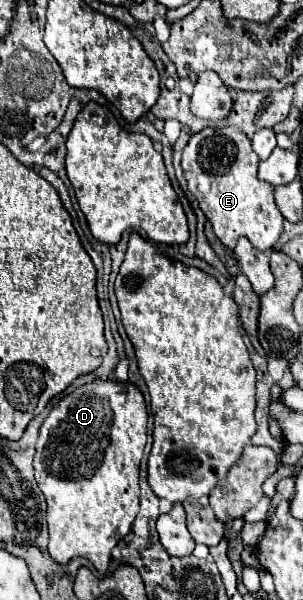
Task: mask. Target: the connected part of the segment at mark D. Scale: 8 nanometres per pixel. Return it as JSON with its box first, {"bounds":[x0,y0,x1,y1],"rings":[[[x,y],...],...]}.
{"bounds":[35,380,147,572],"rings":[[[93,380],[85,386],[79,386],[75,392],[67,394],[57,406],[53,406],[53,410],[49,412],[49,416],[45,418],[41,430],[39,430],[39,440],[37,440],[37,452],[35,452],[35,480],[39,484],[39,490],[43,492],[45,500],[47,500],[47,524],[49,524],[49,554],[61,562],[67,564],[71,558],[81,556],[93,562],[93,566],[99,572],[105,572],[111,560],[111,550],[117,546],[117,542],[129,534],[131,524],[137,516],[139,510],[139,464],[143,458],[143,448],[147,442],[147,404],[145,398],[141,394],[141,390],[131,384],[131,382],[115,382],[115,380]]]}

